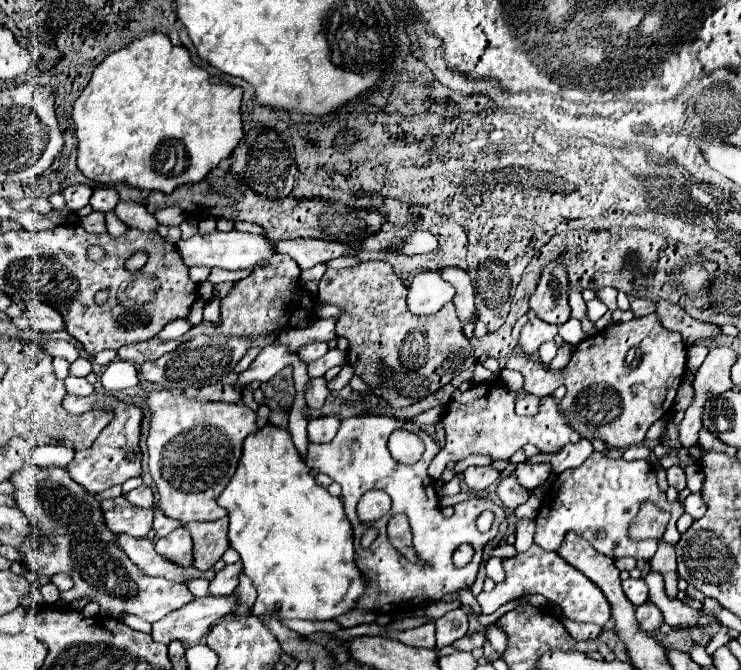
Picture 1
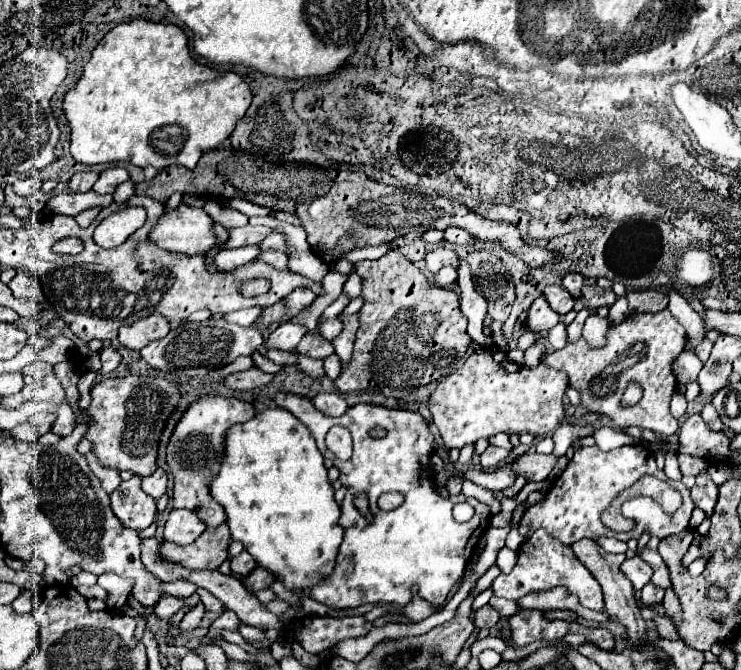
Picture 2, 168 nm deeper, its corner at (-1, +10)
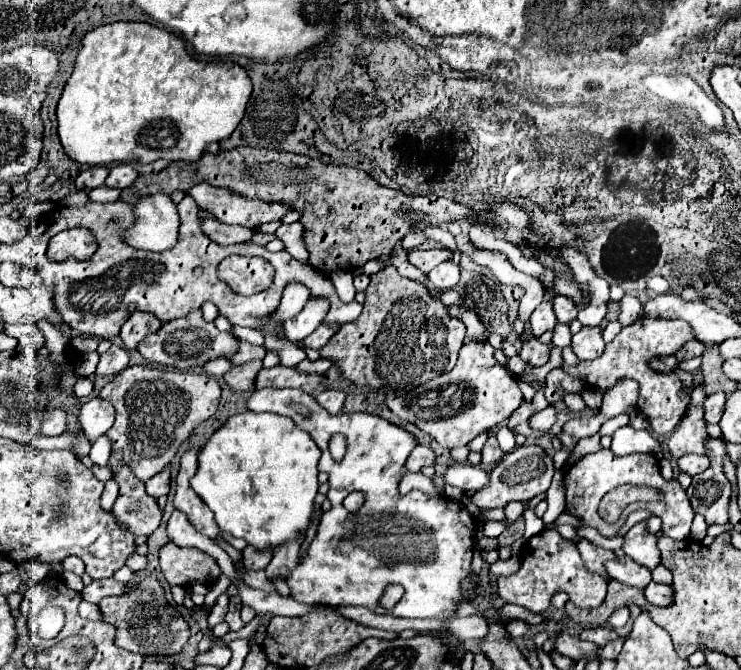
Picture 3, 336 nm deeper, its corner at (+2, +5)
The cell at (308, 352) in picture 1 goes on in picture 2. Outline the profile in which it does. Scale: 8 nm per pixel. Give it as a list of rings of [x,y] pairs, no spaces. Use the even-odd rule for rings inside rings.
[[[343,292],[329,308],[325,308],[325,312],[323,312],[323,318],[333,318],[333,316],[337,316],[345,306],[349,304],[349,296]]]

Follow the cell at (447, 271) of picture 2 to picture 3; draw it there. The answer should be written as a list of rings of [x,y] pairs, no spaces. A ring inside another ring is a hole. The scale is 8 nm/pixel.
[[[452,261],[440,263],[438,267],[434,267],[434,271],[428,273],[430,285],[432,285],[436,291],[446,291],[446,289],[456,287],[458,277],[460,277],[460,267],[454,265]]]

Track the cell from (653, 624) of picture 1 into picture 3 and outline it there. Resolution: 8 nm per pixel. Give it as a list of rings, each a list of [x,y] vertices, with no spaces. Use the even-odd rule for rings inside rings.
[[[648,583],[648,587],[644,589],[644,597],[648,603],[652,605],[660,605],[666,607],[672,603],[672,587],[670,585],[660,585],[660,583]]]

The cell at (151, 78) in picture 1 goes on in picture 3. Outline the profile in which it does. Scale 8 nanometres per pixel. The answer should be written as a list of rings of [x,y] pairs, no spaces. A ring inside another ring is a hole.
[[[120,21],[120,23],[112,23],[112,25],[102,25],[94,31],[90,31],[90,35],[86,35],[86,39],[82,39],[82,49],[78,51],[74,73],[68,79],[68,83],[62,91],[62,97],[58,101],[58,109],[56,109],[58,135],[60,135],[66,155],[80,165],[106,165],[106,163],[130,163],[130,161],[154,163],[156,159],[192,163],[202,157],[208,143],[220,143],[232,135],[232,131],[238,127],[238,123],[244,115],[250,93],[252,93],[252,83],[248,79],[248,73],[240,65],[236,65],[232,61],[196,61],[194,57],[188,55],[184,41],[176,33],[160,29],[156,25],[148,25],[148,23]]]

